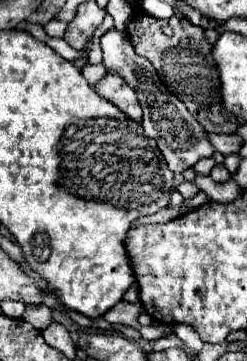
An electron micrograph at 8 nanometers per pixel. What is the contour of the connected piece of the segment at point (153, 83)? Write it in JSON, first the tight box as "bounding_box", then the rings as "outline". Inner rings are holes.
{"bounding_box":[100,29,216,173],"outline":[[[112,29],[106,35],[102,35],[100,47],[104,53],[106,69],[122,75],[124,81],[138,93],[138,99],[140,99],[140,105],[144,111],[144,117],[142,117],[144,133],[148,137],[156,139],[158,149],[162,151],[170,171],[182,173],[182,171],[194,167],[200,159],[212,157],[216,153],[216,149],[210,145],[208,135],[202,129],[202,125],[188,113],[188,109],[182,105],[182,101],[166,89],[166,85],[158,77],[158,73],[154,71],[154,67],[144,57],[136,55],[136,51],[132,49],[132,43],[128,41],[128,35],[124,31]]]}

